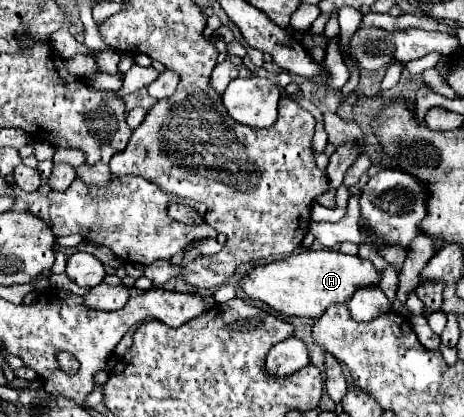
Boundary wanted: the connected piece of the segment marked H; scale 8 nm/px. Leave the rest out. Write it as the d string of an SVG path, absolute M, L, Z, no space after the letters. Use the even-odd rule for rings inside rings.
M307 249L297 255L289 255L283 261L273 261L251 269L241 277L239 287L247 297L267 303L271 309L287 317L311 317L319 319L323 309L333 303L347 303L353 293L367 285L377 285L379 275L369 261L357 255L343 255L331 249Z

